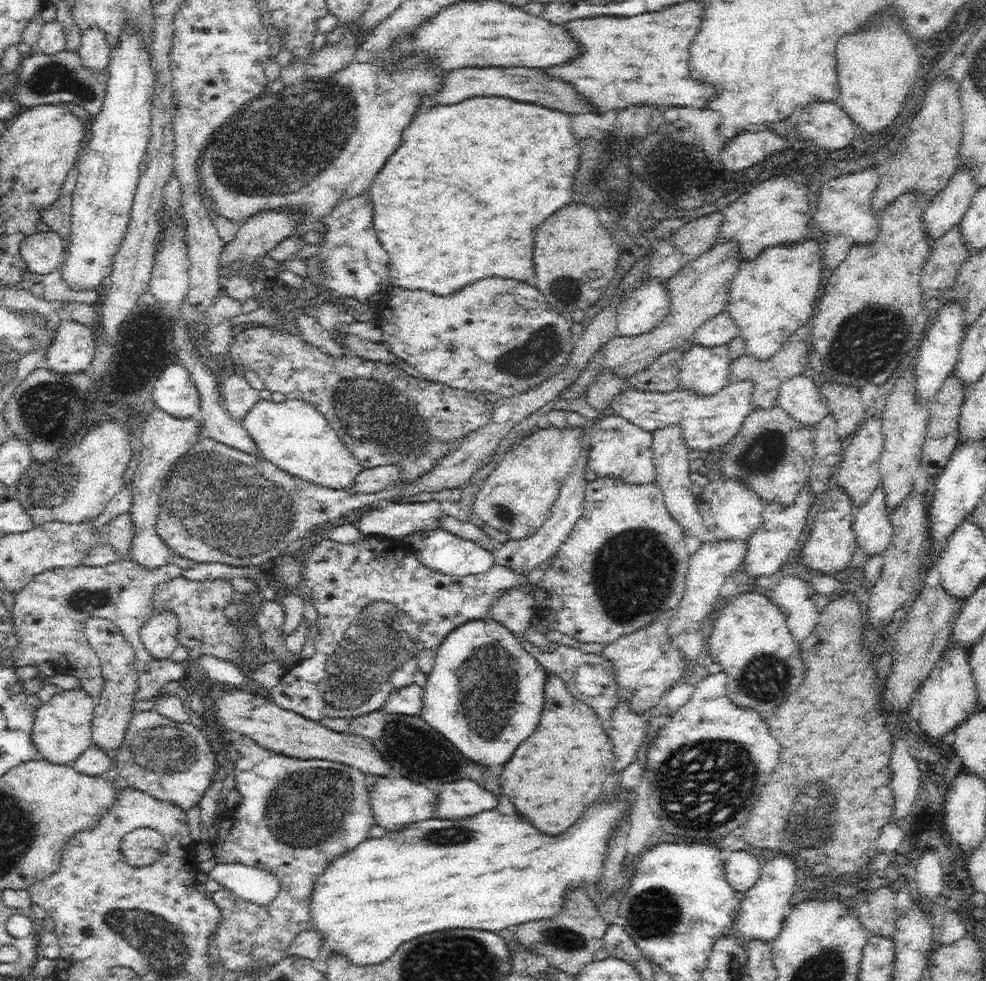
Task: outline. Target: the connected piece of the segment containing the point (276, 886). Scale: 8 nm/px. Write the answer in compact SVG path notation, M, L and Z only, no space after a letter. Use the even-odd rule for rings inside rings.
M215 862L209 876L243 901L260 908L272 906L281 892L280 880L274 873L252 865Z

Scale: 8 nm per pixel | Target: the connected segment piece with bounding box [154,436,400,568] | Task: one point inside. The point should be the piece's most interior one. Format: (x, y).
(221, 504)

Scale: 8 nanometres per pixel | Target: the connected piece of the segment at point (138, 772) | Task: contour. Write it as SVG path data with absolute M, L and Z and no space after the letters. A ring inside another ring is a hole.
M156 709L147 710L147 711L136 711L134 713L132 720L129 722L128 728L126 729L124 740L122 740L122 744L118 746L117 751L118 753L114 757L115 764L118 768L118 775L120 780L123 780L126 786L131 788L136 788L137 790L142 790L143 792L149 793L151 796L160 798L162 800L170 801L180 806L180 808L184 809L184 811L190 809L196 802L201 801L203 795L205 794L205 791L209 788L214 779L213 777L213 771L215 770L214 763L217 758L214 755L214 753L211 751L211 746L209 745L208 741L206 741L206 739L204 738L202 732L196 727L194 727L194 725L192 724L176 723L174 722L174 720L158 712Z

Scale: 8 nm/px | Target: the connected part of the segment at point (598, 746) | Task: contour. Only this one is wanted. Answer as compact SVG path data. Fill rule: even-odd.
M545 667L544 673L546 673L543 688L544 710L540 716L540 724L528 740L518 744L510 760L504 764L504 770L500 774L500 786L504 794L516 804L518 812L524 814L528 820L532 820L534 826L538 826L542 832L548 834L560 834L570 824L574 824L578 816L582 816L582 812L604 792L604 780L606 780L604 770L608 770L612 760L612 742L592 706L584 708L586 705L583 699L574 696L557 674Z

